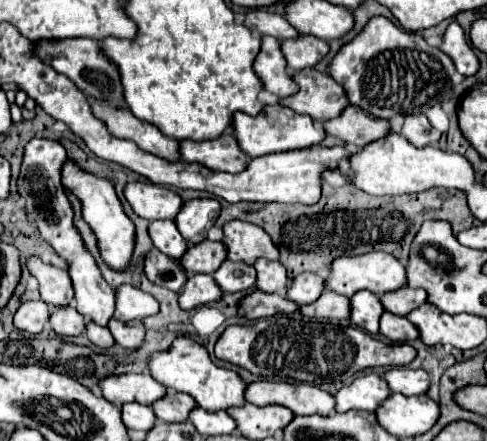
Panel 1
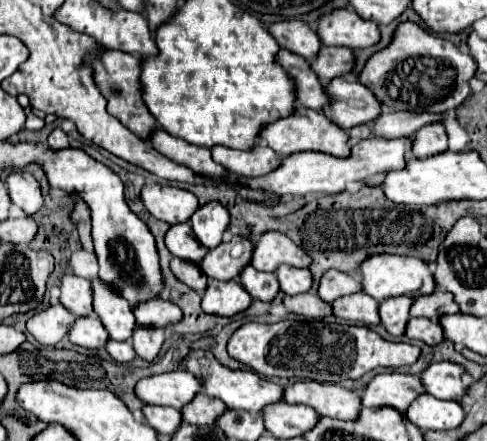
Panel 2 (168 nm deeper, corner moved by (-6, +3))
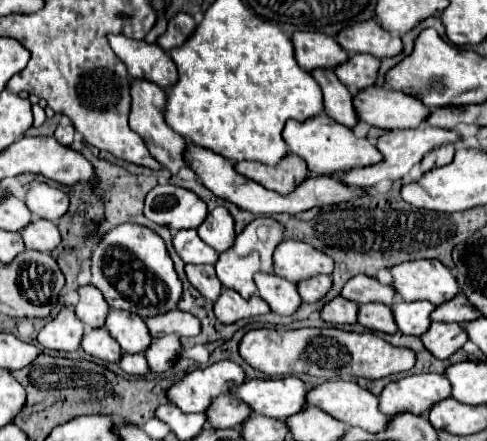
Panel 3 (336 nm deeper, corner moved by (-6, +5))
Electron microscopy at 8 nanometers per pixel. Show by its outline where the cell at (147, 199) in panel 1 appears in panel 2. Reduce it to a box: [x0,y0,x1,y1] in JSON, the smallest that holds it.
[142,185,200,225]

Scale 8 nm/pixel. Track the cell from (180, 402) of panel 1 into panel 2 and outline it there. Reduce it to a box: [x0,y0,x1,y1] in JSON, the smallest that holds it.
[182,393,226,425]

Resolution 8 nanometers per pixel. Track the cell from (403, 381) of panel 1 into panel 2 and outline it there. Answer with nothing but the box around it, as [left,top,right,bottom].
[420,361,470,401]

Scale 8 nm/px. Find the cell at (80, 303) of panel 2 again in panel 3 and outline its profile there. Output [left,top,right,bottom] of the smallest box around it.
[74,285,110,327]

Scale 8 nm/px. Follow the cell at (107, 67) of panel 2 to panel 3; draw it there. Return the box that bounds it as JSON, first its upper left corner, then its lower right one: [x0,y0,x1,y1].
[130,79,186,173]

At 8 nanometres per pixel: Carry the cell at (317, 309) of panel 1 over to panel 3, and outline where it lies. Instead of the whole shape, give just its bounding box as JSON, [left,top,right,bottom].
[358,303,396,333]

